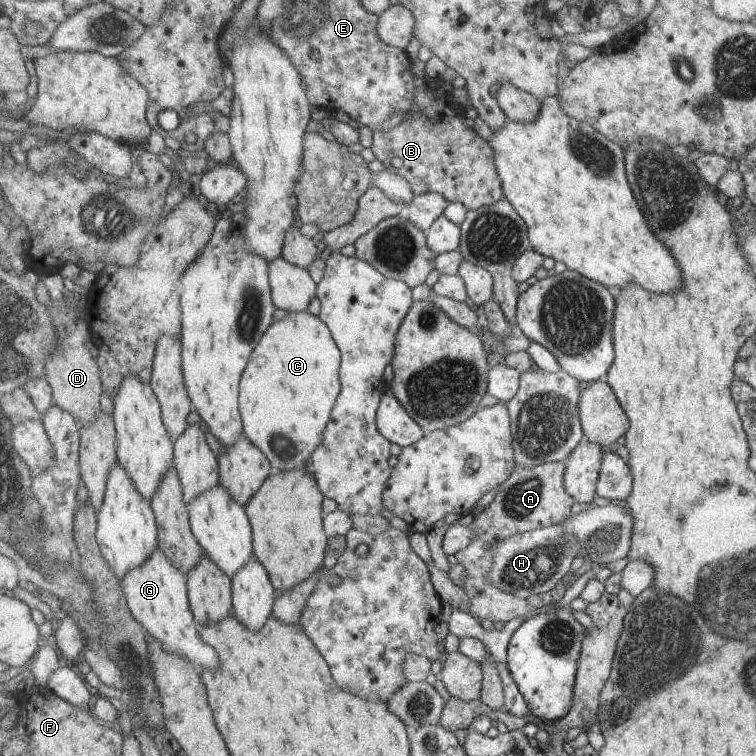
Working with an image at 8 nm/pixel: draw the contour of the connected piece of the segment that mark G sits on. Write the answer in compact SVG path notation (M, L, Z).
M161 546L155 548L149 560L127 572L122 582L129 608L150 639L157 638L169 654L185 656L199 667L212 668L219 664L218 651L203 640L199 624L195 622L188 594L188 575L173 564Z

